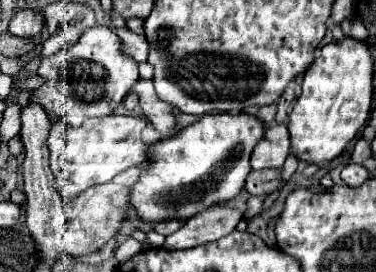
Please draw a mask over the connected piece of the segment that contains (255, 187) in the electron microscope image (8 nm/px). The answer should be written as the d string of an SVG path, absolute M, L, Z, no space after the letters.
M281 169L251 171L249 179L245 181L245 191L249 195L269 195L269 193L273 193L279 187L279 183L281 183L279 171Z

